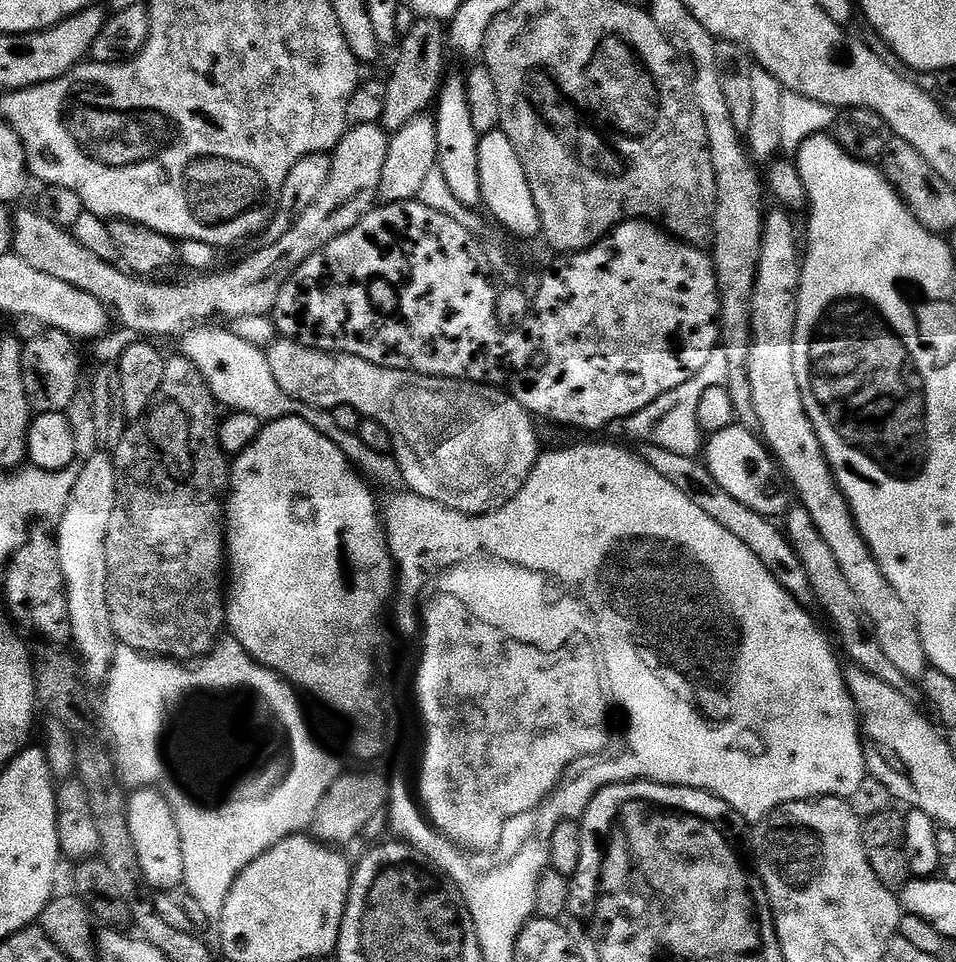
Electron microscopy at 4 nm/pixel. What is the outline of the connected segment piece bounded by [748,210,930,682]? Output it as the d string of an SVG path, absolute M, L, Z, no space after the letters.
M784 210L769 211L764 222L764 241L760 247L758 258L758 274L752 295L752 354L748 363L750 374L750 388L754 390L754 406L758 421L758 430L762 435L766 447L778 463L784 467L788 480L794 491L800 495L799 503L814 518L814 526L818 526L818 534L826 538L826 546L830 546L838 566L842 566L842 575L846 582L850 582L850 590L858 594L860 604L864 607L864 614L868 623L874 629L874 635L880 645L886 650L886 656L899 670L905 681L923 681L924 675L930 671L928 655L922 646L920 631L912 612L898 598L894 586L882 574L882 566L874 558L866 538L860 532L858 522L848 505L844 491L838 486L836 476L824 453L822 442L814 430L808 417L808 411L802 398L802 390L798 386L798 374L794 374L794 330L796 329L796 315L798 314L798 298L800 297L800 269L802 267L801 249L796 249L796 224L791 215Z

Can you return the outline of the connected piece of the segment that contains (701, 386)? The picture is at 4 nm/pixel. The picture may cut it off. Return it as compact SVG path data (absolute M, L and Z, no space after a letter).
M717 347L714 354L710 354L706 366L702 366L702 370L698 370L690 382L678 386L678 390L670 390L670 394L662 394L662 398L650 402L646 410L628 417L626 427L637 436L637 441L662 446L662 450L670 450L673 454L699 457L705 447L706 436L698 426L698 401L702 399L702 394L706 394L706 390L722 388L727 383L726 350Z

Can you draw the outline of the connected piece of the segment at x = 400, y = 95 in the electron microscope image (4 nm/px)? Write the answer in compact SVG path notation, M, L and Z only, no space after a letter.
M417 19L413 29L399 41L399 48L396 65L393 66L392 73L386 76L386 110L379 122L380 127L389 134L400 132L411 120L425 115L437 103L440 89L446 79L445 25L439 20Z

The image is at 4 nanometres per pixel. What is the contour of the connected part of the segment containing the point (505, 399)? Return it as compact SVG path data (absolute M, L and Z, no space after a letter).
M283 338L273 340L266 351L278 386L282 386L290 398L325 410L343 404L354 406L361 417L382 422L382 426L386 426L392 435L396 464L403 483L416 495L438 502L450 510L470 516L496 512L524 489L524 483L542 455L540 436L536 433L537 421L503 388L474 384L471 380L419 376L417 372L405 372L402 368L383 368L357 356L313 350L295 340Z

